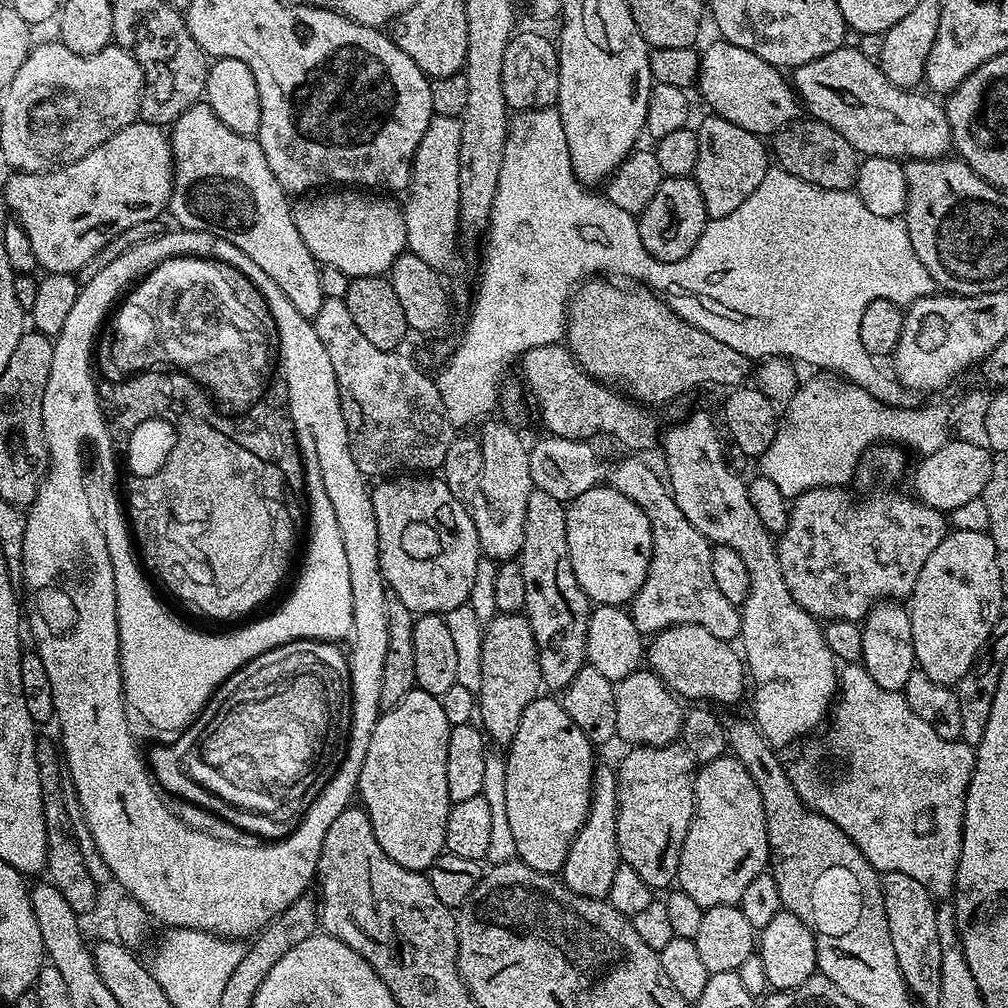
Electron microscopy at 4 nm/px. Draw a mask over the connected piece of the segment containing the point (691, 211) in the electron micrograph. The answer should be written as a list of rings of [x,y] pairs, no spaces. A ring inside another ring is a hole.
[[[669,176],[658,186],[658,194],[650,198],[650,206],[638,217],[642,246],[660,262],[678,262],[678,258],[686,258],[694,250],[709,219],[695,179]]]

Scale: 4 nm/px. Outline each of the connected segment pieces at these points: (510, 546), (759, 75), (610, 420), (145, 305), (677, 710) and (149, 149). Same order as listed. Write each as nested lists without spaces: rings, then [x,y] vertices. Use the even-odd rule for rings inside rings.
[[[500,418],[491,420],[478,432],[482,450],[480,491],[470,511],[474,526],[478,530],[481,553],[493,562],[503,562],[519,557],[526,530],[526,502],[530,502],[533,487],[530,478],[529,445],[524,444],[523,438],[512,429],[515,427],[511,423]]]
[[[717,39],[717,44],[712,44],[708,49],[700,52],[700,74],[698,77],[698,89],[700,96],[709,104],[715,115],[726,118],[742,130],[750,130],[761,138],[771,137],[786,125],[797,119],[798,97],[795,88],[792,87],[789,77],[781,69],[775,68],[770,62],[758,58],[758,54],[750,54],[750,50],[742,50],[742,46],[734,46],[728,40]]]
[[[565,345],[534,347],[523,353],[521,362],[523,387],[531,401],[533,398],[547,433],[587,441],[600,433],[610,434],[630,452],[657,447],[660,429],[651,411],[586,375]]]
[[[180,256],[177,260],[162,262],[123,297],[113,318],[110,336],[105,335],[98,344],[98,368],[99,371],[101,368],[102,376],[107,381],[117,383],[125,377],[149,371],[156,362],[190,362],[191,353],[216,352],[220,350],[216,348],[216,330],[222,328],[226,328],[228,356],[236,362],[238,376],[242,376],[242,382],[236,382],[242,390],[240,402],[255,400],[264,388],[269,368],[278,360],[280,339],[276,333],[276,323],[262,294],[256,289],[254,282],[250,282],[250,278],[246,278],[238,269],[228,264],[218,264],[214,260]]]
[[[634,671],[626,678],[615,681],[615,686],[614,707],[618,709],[616,734],[621,741],[625,740],[625,745],[657,748],[681,739],[686,713],[685,705],[681,697],[677,696],[662,678],[658,678],[655,672]]]
[[[135,119],[127,124],[118,134],[106,138],[102,146],[90,150],[78,162],[57,166],[47,172],[13,171],[12,177],[4,184],[4,200],[13,212],[20,229],[30,242],[30,250],[34,250],[37,265],[45,273],[75,273],[90,258],[106,246],[122,230],[130,230],[130,226],[138,226],[138,222],[155,220],[168,207],[168,199],[172,193],[172,142],[169,133],[159,124],[147,124],[142,119]]]

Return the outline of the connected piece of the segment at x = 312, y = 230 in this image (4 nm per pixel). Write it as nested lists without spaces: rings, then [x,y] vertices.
[[[328,190],[325,196],[308,201],[300,198],[292,204],[294,226],[298,226],[298,234],[302,234],[302,242],[306,242],[306,250],[315,258],[317,265],[329,264],[338,266],[342,274],[353,276],[384,276],[397,256],[407,249],[406,222],[399,203],[383,200],[383,195],[369,194],[364,190]]]

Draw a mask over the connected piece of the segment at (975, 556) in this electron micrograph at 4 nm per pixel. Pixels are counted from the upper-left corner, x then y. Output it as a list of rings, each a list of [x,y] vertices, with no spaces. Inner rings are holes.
[[[978,530],[949,531],[938,550],[926,558],[910,597],[917,669],[930,674],[934,682],[955,686],[970,670],[990,630],[1000,620],[1004,600],[998,550],[991,536]]]

